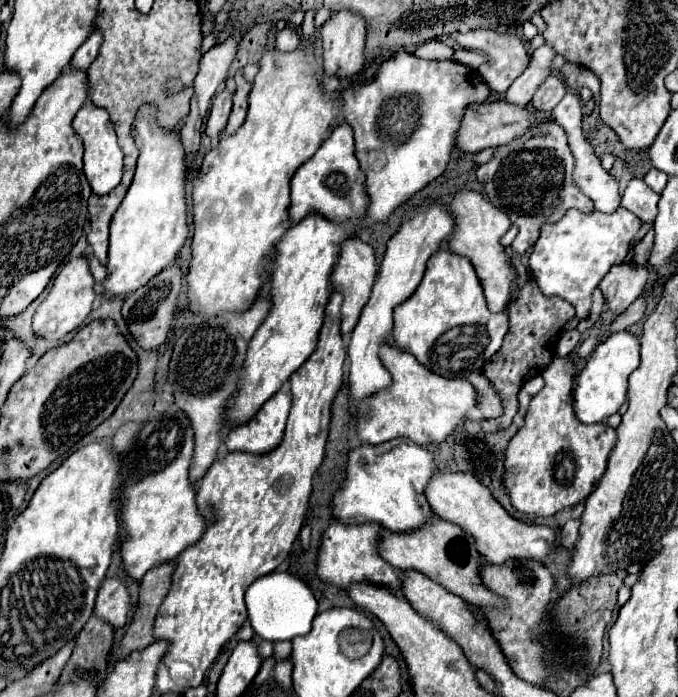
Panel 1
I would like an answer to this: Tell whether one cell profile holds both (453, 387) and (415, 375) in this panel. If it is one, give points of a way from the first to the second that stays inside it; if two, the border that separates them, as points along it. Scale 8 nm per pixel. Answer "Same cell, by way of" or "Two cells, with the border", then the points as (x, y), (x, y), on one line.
Same cell, by way of (434, 384)

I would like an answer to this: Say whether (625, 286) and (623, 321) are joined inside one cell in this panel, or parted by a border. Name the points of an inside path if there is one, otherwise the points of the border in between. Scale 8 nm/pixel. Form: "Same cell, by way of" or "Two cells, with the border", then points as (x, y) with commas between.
Two cells, with the border (617, 317), (620, 314), (623, 314), (641, 295), (644, 294)

